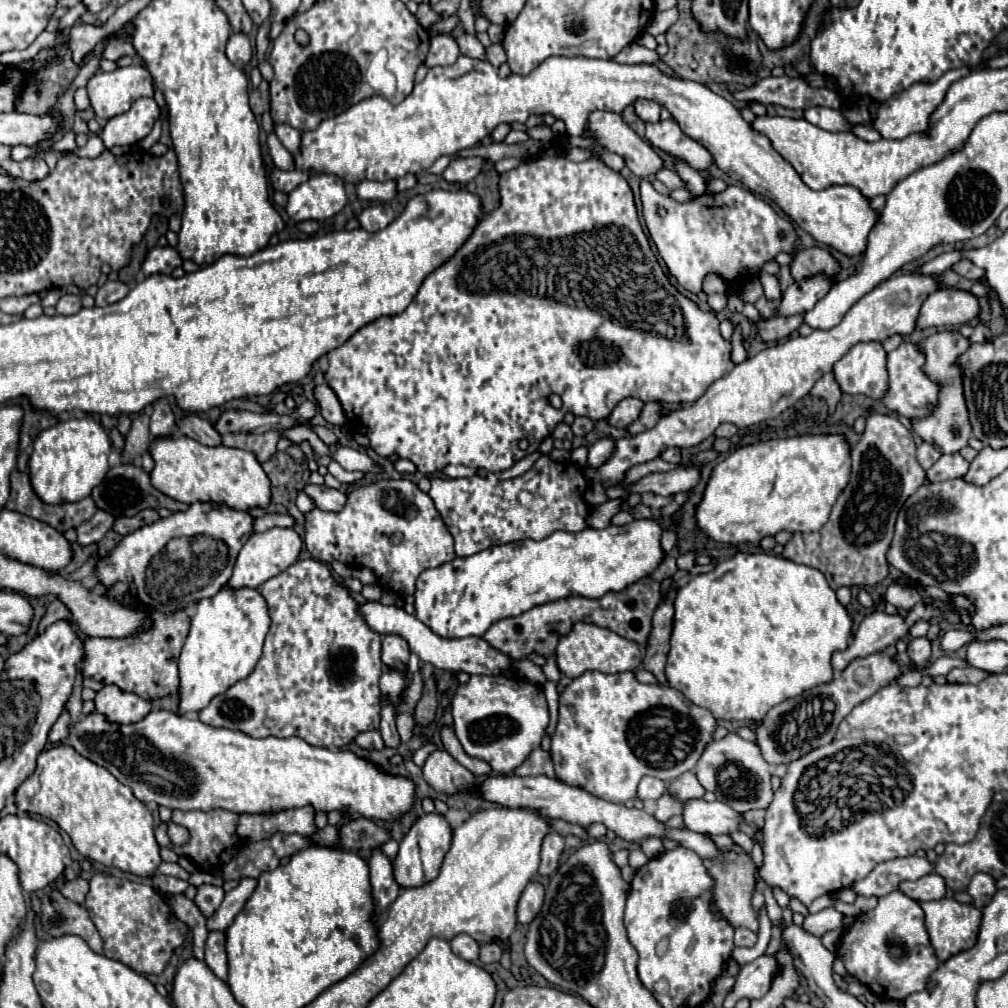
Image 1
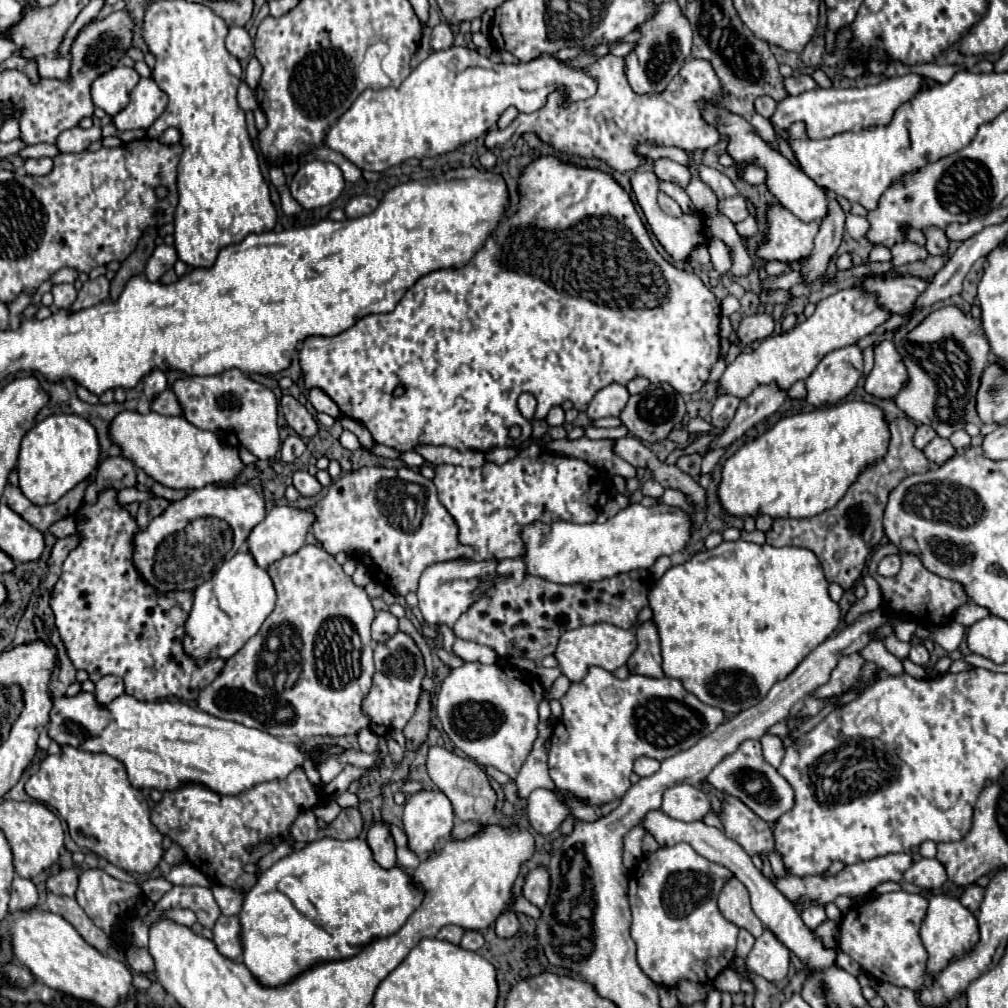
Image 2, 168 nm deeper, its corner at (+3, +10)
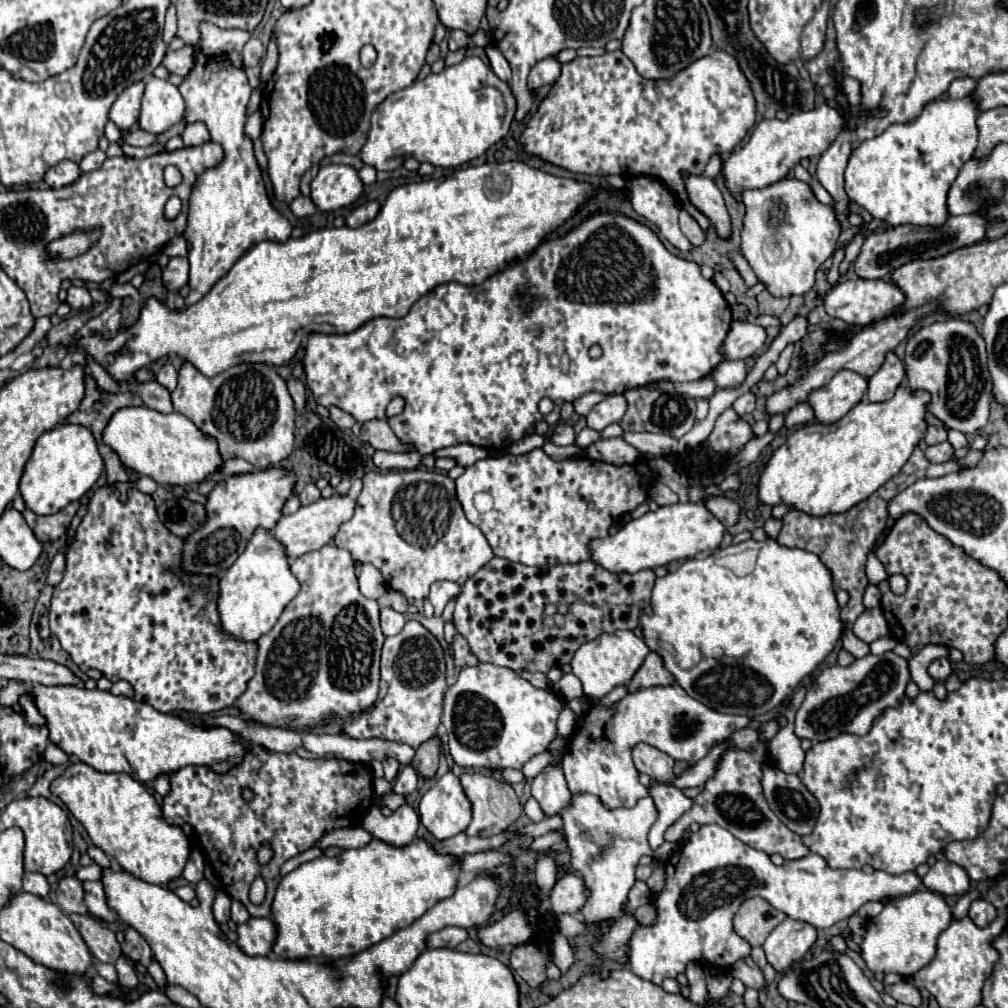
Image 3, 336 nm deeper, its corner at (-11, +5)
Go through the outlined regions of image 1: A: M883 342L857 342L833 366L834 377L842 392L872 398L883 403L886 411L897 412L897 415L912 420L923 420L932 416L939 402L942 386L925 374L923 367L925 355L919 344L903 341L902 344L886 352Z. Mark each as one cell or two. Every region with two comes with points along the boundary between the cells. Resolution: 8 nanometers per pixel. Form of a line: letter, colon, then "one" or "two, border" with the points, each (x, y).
A: two, border (887, 353), (887, 391), (881, 401)

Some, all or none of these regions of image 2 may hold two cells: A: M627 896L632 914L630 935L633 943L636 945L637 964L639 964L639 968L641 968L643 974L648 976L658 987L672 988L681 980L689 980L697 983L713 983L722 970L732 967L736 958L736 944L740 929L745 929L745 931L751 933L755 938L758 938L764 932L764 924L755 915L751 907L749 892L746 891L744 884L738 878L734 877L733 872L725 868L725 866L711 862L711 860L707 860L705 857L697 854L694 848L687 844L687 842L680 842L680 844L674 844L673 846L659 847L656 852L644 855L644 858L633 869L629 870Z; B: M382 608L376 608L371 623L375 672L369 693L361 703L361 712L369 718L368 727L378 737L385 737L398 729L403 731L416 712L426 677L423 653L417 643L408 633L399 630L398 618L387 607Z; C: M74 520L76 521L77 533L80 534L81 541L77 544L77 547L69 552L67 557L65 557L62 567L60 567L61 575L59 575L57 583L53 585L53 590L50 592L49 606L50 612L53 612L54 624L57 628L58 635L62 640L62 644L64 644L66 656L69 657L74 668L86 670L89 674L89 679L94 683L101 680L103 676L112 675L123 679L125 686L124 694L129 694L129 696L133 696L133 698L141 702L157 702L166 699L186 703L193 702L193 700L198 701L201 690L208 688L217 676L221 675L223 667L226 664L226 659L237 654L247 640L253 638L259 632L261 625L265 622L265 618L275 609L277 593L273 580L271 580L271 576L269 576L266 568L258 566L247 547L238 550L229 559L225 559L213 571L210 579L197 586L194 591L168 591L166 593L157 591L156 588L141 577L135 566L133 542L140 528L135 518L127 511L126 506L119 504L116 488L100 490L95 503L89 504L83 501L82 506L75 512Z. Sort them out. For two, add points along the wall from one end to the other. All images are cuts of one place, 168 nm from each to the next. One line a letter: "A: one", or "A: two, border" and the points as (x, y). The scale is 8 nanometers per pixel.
A: two, border (733, 877), (721, 888), (717, 899), (717, 906), (720, 913), (739, 929)
B: two, border (399, 630), (384, 641), (374, 644)
C: two, border (194, 591), (191, 608), (184, 624), (183, 648), (200, 664), (211, 656), (225, 659)

